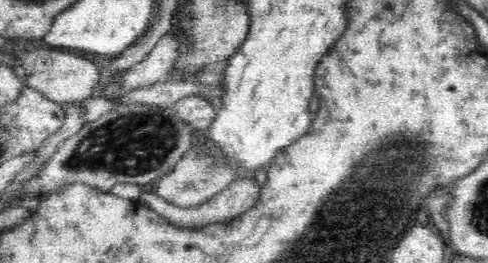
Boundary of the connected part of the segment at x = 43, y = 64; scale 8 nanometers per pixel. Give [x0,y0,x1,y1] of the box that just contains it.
[20,47,104,106]

